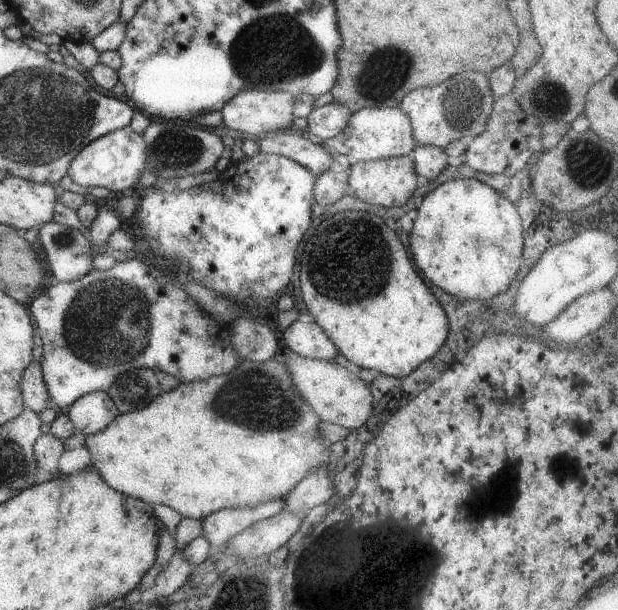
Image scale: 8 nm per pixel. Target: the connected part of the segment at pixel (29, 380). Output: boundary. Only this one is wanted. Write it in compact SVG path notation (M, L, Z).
M32 361L25 368L20 388L26 409L30 409L39 415L50 405L51 401L43 379L41 363Z

